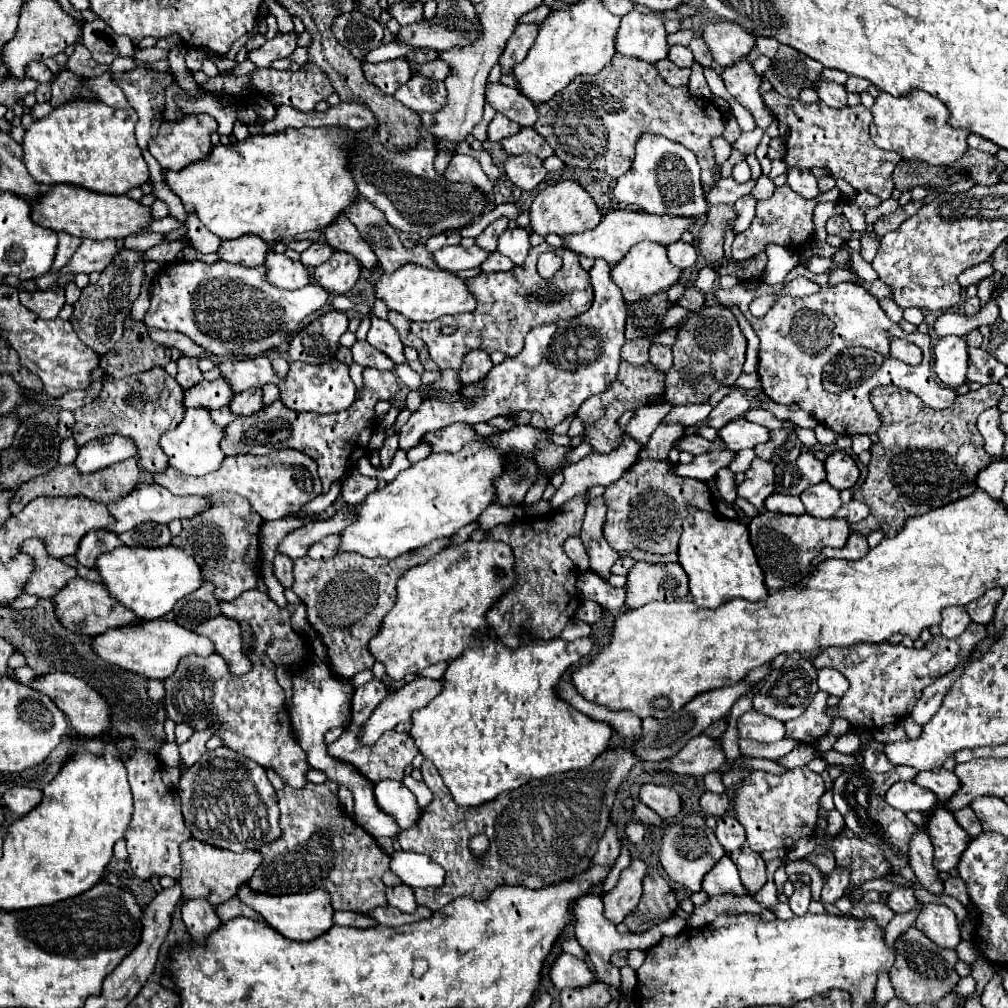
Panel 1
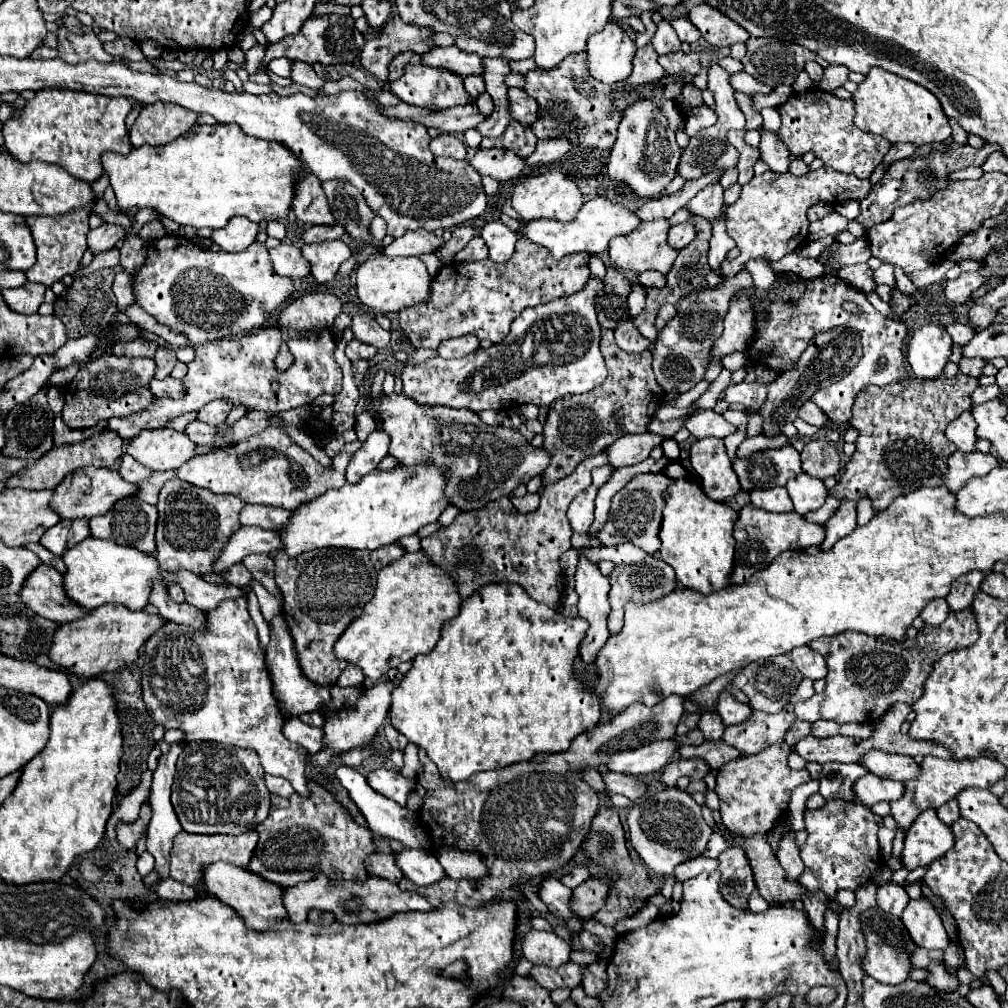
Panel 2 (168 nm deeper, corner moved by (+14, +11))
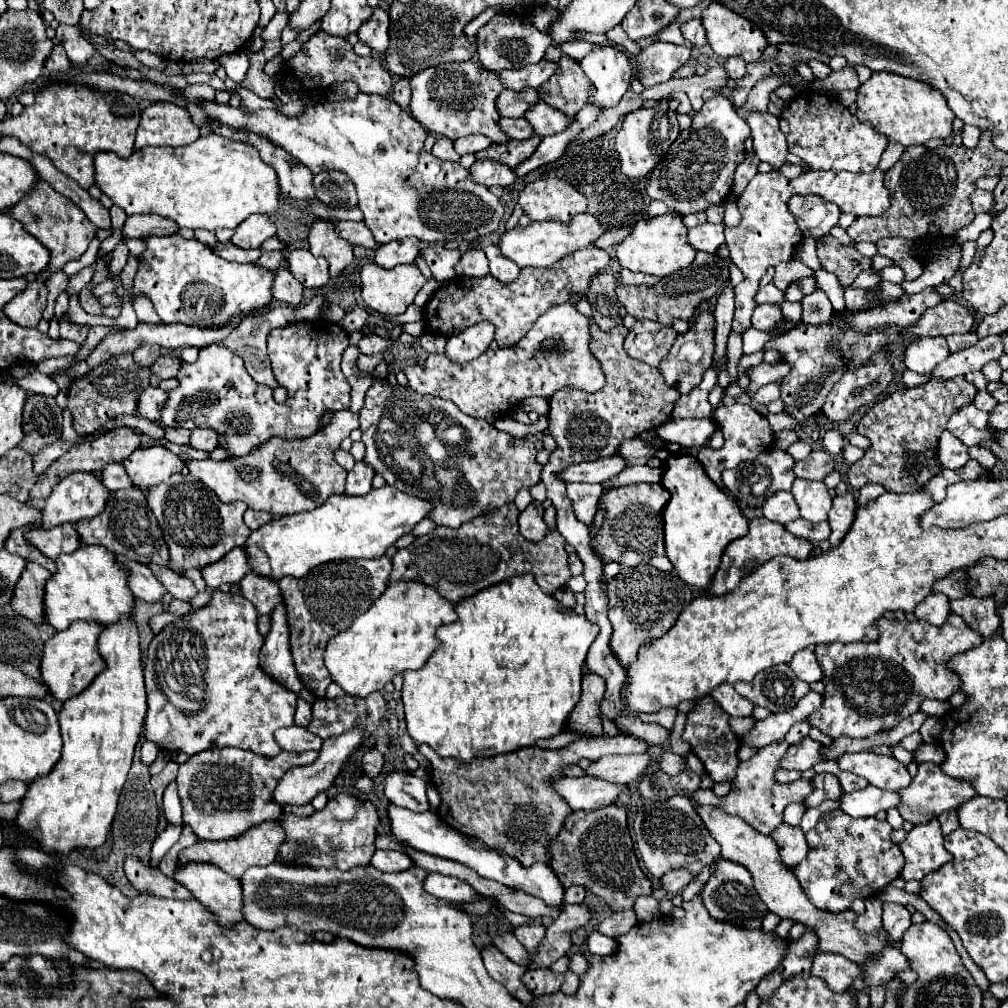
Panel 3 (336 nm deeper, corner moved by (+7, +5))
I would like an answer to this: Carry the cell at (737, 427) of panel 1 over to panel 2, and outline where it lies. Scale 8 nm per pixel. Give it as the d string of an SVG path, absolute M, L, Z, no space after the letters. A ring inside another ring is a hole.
M696 411L694 415L686 417L682 427L686 427L690 431L690 435L694 435L696 439L704 439L704 437L724 439L736 431L736 427L732 423L728 423L722 415L718 415L714 411Z

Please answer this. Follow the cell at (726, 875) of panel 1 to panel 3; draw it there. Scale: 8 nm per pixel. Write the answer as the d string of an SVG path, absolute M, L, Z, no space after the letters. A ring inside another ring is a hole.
M677 869L677 871L669 871L667 875L661 877L663 889L669 893L679 893L683 887L687 887L689 883L695 881L695 875L687 869Z

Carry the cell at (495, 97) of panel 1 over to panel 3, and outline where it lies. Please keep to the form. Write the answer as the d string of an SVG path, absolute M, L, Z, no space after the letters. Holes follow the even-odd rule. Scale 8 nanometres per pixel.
M535 103L529 107L529 111L525 113L525 119L531 123L533 131L541 137L547 137L547 135L555 135L559 131L563 131L571 119L565 117L561 111L549 107L547 103Z

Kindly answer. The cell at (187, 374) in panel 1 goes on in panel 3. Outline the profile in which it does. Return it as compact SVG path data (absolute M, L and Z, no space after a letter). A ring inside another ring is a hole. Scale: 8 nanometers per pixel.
M171 355L159 357L151 367L151 385L159 387L161 381L175 377L179 373L179 369L181 369L181 359L179 357L171 357Z

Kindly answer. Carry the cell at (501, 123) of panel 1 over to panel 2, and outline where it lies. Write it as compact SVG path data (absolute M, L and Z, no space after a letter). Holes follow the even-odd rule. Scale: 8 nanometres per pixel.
M484 91L484 93L480 93L480 97L478 97L476 105L478 105L478 109L480 109L486 117L490 117L490 115L492 115L492 111L494 111L494 101L492 101L492 97L490 97L486 91Z

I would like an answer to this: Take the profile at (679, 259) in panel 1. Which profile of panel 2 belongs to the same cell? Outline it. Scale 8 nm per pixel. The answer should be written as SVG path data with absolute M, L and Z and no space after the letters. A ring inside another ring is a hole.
M678 223L674 227L670 227L670 233L668 233L668 243L674 247L674 249L682 249L684 245L688 245L690 241L694 241L696 237L696 227L692 223Z

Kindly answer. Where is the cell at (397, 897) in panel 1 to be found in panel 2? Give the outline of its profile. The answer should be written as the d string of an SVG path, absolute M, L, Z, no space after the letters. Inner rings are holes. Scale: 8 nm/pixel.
M384 851L370 853L370 857L366 859L366 869L370 875L384 877L384 879L394 881L394 883L398 883L402 879L400 867L394 861L394 853L384 853Z

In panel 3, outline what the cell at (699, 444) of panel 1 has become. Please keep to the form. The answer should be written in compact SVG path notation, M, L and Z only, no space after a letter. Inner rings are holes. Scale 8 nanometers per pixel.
M611 455L611 457L597 459L597 461L571 465L563 473L559 473L559 477L563 481L567 481L567 483L571 483L571 481L605 483L605 481L613 479L615 475L619 475L625 467L627 467L627 463L625 463L625 459L621 455Z

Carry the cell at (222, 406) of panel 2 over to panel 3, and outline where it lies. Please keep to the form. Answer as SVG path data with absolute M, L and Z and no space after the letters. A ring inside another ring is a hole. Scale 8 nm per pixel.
M193 429L191 431L191 447L203 449L203 451L213 451L217 447L219 433L213 429Z

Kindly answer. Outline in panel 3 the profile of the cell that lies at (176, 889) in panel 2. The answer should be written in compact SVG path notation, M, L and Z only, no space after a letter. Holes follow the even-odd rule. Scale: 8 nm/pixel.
M137 857L125 859L125 873L127 879L135 885L139 893L151 893L157 897L173 897L173 899L191 899L191 891L187 891L181 883L165 877L159 869L151 869L143 865Z

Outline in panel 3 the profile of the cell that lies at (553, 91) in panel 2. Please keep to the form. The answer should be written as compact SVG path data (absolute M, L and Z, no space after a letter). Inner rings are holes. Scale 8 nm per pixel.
M561 55L557 71L537 89L541 101L557 111L563 111L571 119L589 103L593 91L595 87L587 75L583 75L579 61L571 59L569 55Z

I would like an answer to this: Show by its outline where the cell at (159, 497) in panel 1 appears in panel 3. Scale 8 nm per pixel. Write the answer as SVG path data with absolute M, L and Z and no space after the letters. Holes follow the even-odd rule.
M73 473L55 485L43 507L43 527L93 519L105 511L111 491L93 473Z

